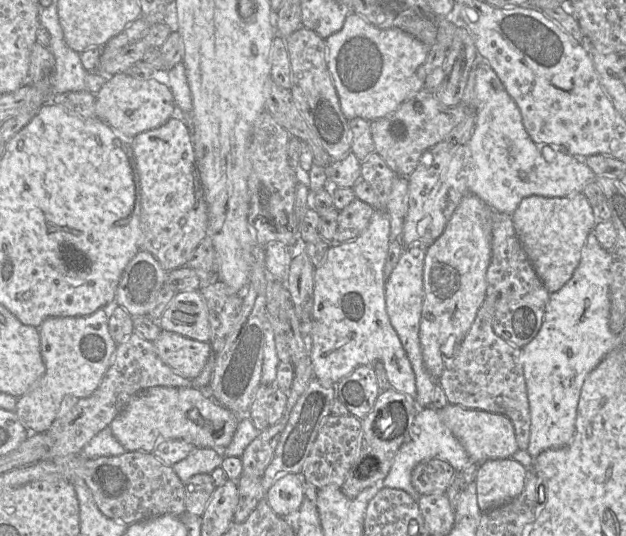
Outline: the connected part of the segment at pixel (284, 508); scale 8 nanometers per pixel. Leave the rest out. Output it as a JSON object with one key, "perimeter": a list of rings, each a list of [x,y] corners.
{"perimeter":[[[287,474],[278,478],[266,492],[266,501],[280,517],[296,513],[305,494],[301,474]]]}

